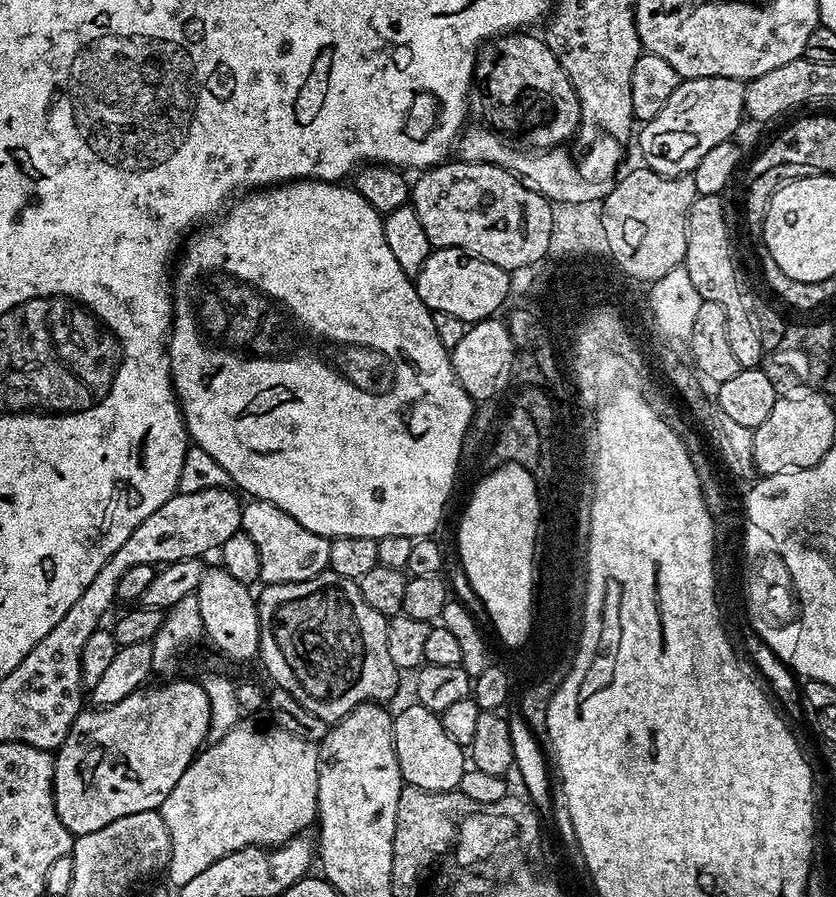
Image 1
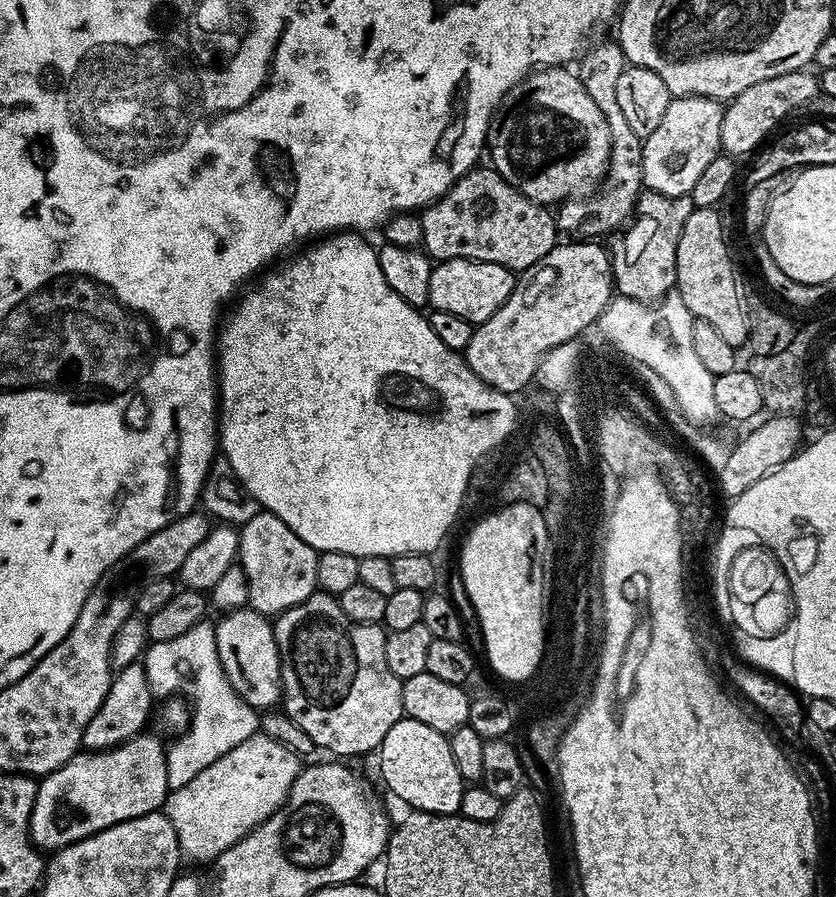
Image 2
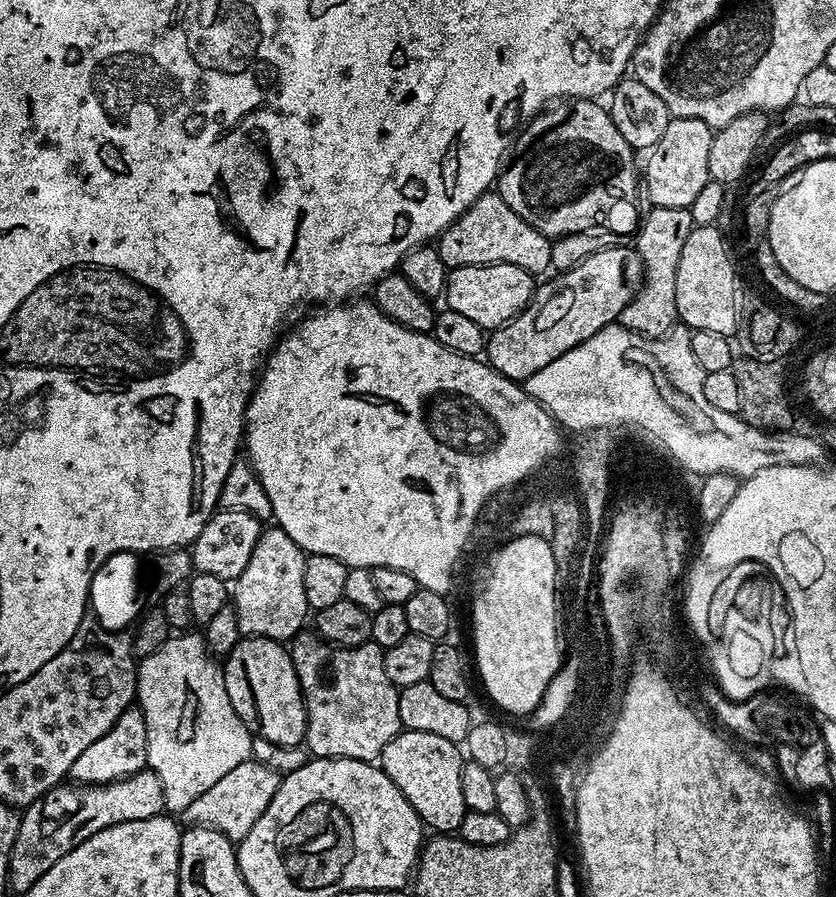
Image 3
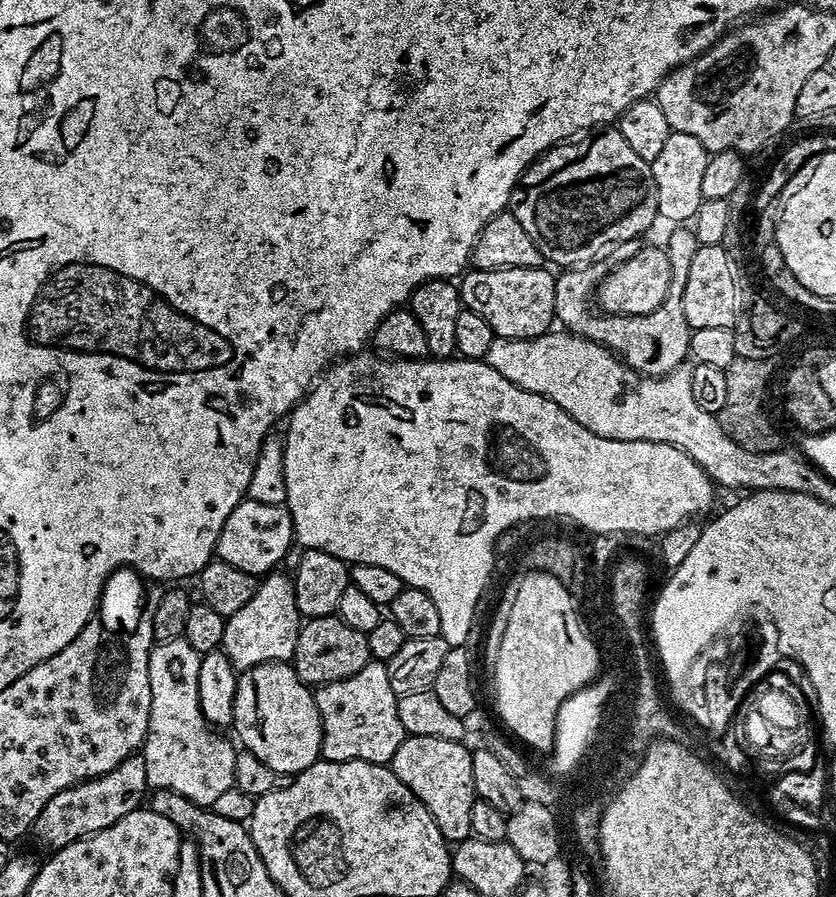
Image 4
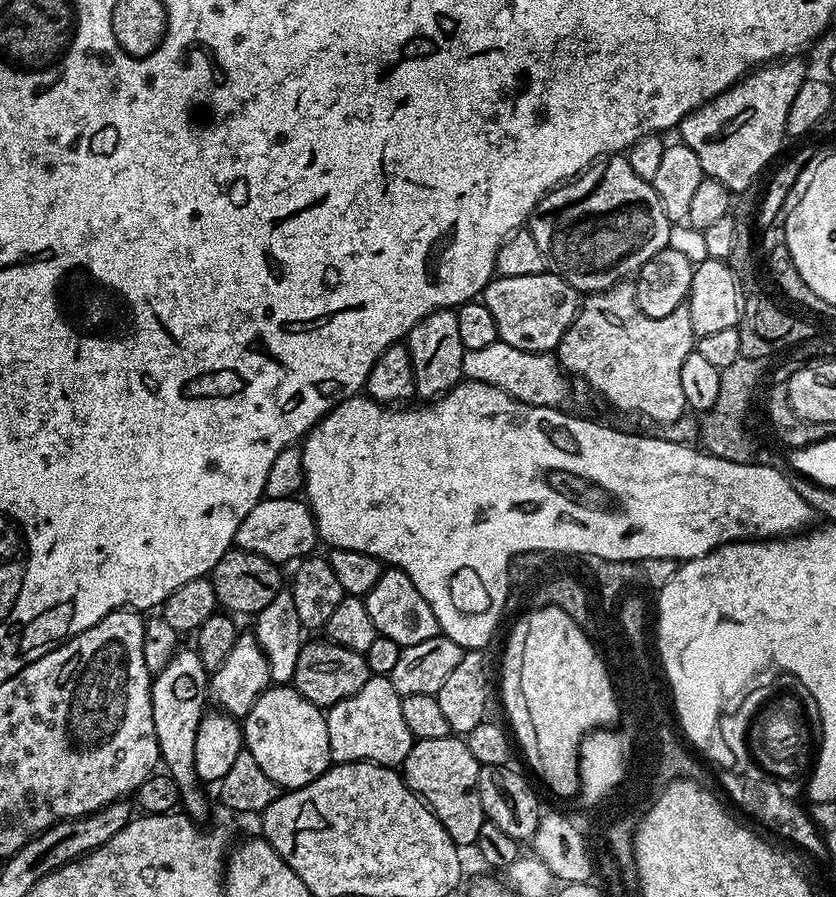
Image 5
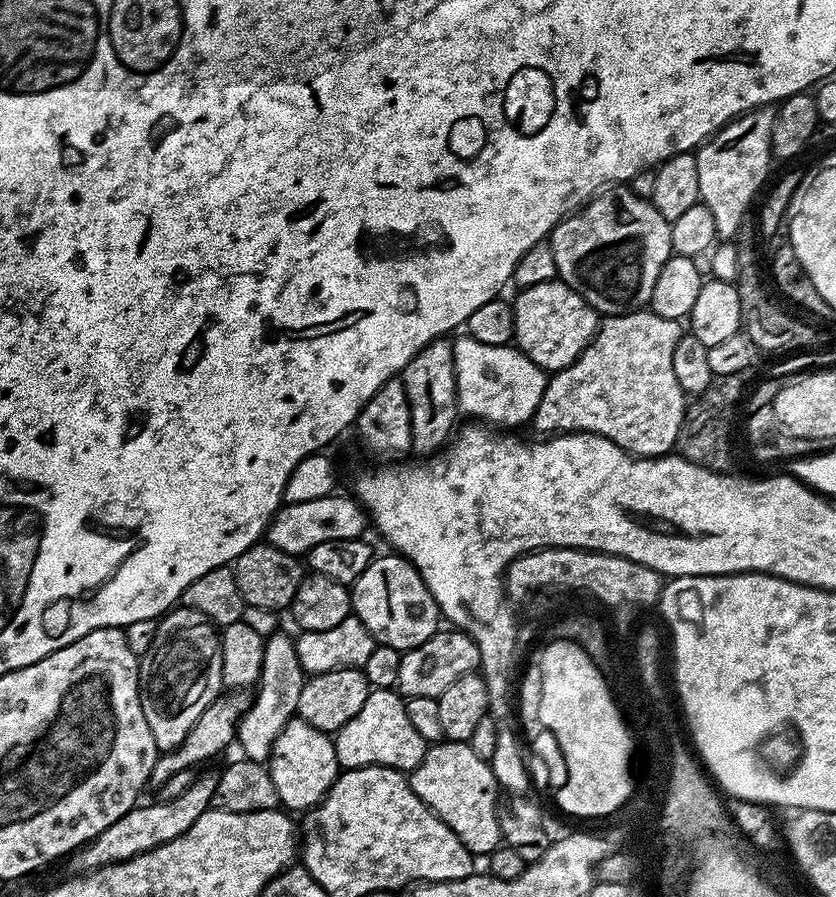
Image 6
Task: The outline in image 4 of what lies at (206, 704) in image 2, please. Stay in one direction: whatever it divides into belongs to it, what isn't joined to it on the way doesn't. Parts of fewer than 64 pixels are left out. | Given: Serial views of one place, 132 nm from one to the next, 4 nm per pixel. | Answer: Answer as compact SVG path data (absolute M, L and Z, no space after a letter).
M182 638L162 640L155 645L156 649L148 652L148 673L150 674L150 718L148 719L148 737L144 740L142 755L146 762L146 778L149 789L170 790L190 798L190 802L201 806L210 806L218 802L226 790L234 787L234 762L237 745L217 734L205 720L198 702L198 670L201 653L194 650Z

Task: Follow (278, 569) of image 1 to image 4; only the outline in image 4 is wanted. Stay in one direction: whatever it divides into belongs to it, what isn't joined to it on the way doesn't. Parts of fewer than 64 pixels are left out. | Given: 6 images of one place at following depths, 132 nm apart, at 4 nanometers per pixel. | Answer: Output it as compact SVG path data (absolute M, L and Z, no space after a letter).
M284 570L270 571L257 583L254 598L250 598L250 602L246 602L238 614L225 619L222 651L226 658L230 658L237 673L259 664L291 661L296 655L301 623L292 576Z

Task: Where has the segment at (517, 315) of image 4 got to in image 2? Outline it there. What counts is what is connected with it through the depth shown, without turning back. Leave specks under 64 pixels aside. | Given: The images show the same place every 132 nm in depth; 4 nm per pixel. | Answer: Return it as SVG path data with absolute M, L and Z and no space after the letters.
M441 260L430 274L429 305L466 318L473 326L486 322L510 298L517 277L511 268L503 268L481 260Z

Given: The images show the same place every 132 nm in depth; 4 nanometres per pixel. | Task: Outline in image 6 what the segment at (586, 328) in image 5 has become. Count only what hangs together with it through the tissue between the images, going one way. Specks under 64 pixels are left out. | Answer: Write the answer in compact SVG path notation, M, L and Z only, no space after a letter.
M650 310L623 312L620 316L609 316L601 319L600 326L596 330L596 336L586 346L586 350L582 350L582 354L578 354L578 358L574 362L570 362L570 366L548 376L548 385L542 394L542 402L538 406L538 410L531 418L530 428L533 428L536 434L593 432L602 438L610 438L610 442L614 442L619 448L629 452L631 456L669 455L676 448L676 439L684 425L684 413L686 411L686 394L682 390L682 386L678 386L678 378L674 378L674 346L678 346L682 335L680 327L682 327L681 321L667 320Z

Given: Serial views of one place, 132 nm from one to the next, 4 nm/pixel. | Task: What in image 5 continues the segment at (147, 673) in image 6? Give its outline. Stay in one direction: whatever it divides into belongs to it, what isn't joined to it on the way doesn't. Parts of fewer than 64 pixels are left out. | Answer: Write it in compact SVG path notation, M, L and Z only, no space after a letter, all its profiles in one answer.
M181 647L172 655L172 660L155 673L152 681L152 717L156 741L160 747L162 768L172 777L178 793L178 804L185 816L204 822L208 816L208 796L203 792L202 782L194 766L194 738L198 734L198 722L204 717L209 699L210 673L202 666L195 647Z

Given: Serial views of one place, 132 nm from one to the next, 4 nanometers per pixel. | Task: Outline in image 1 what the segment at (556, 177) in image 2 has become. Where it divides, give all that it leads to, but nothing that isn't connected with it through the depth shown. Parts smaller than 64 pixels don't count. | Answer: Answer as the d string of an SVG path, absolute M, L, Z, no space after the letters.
M524 30L505 34L495 42L485 43L477 52L474 80L484 87L483 119L487 127L505 137L521 140L516 142L525 149L555 148L568 142L564 140L575 134L582 121L580 99L566 70L562 70L543 39L528 34Z

